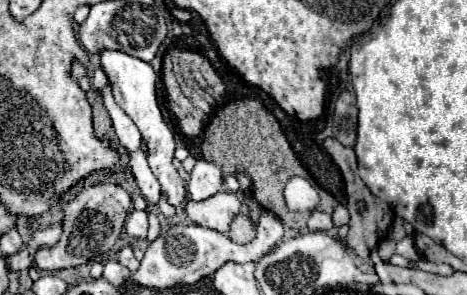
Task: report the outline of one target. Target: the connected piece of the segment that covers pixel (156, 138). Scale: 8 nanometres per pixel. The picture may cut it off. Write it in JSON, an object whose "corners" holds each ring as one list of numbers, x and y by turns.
{"corners":[[105,50,105,52,101,52,101,68,105,70,107,78,113,84,113,96,115,96,117,104,135,122,135,126,139,128,139,132,143,136,143,142,147,144,147,162,151,166,151,172,159,180,163,194,167,196,167,202,175,208,183,206,183,202,187,198,187,188,185,188,185,180,179,176,179,172,173,166,175,131,163,120,161,108,159,108,159,102,157,102,157,88,155,88,157,74,155,74,153,66,139,60,139,58,129,56,125,52]]}

